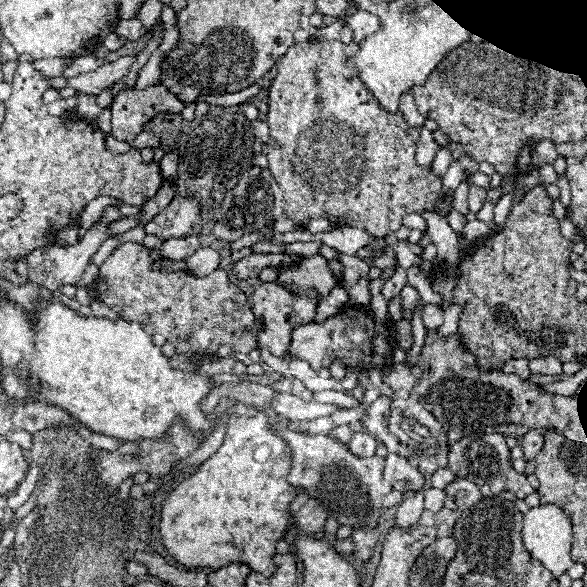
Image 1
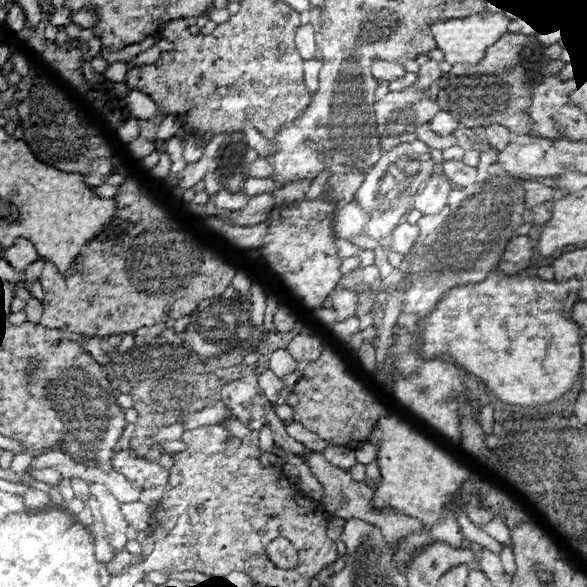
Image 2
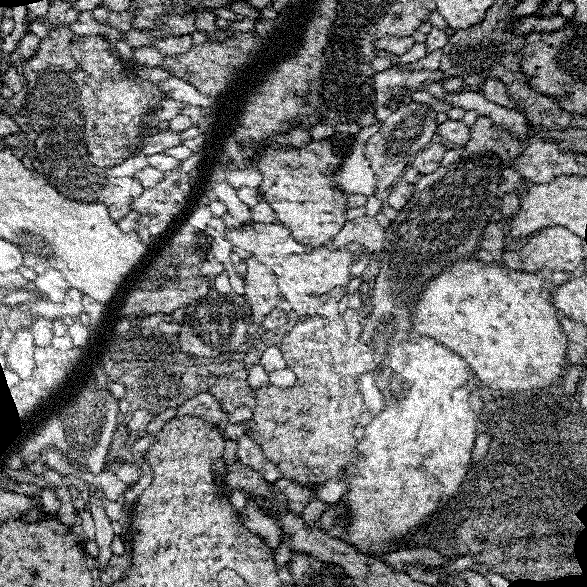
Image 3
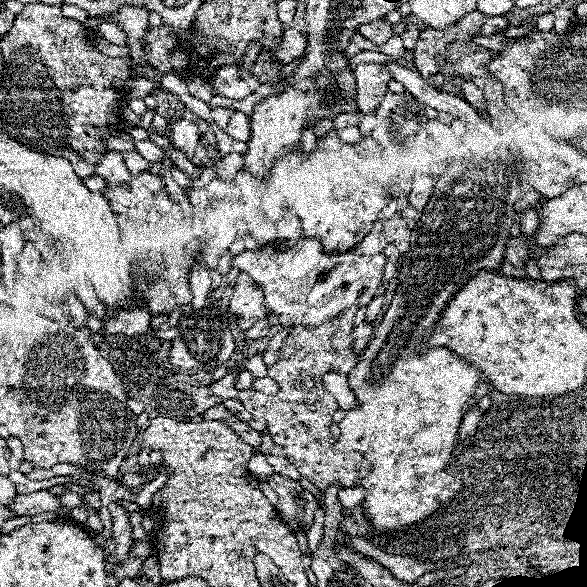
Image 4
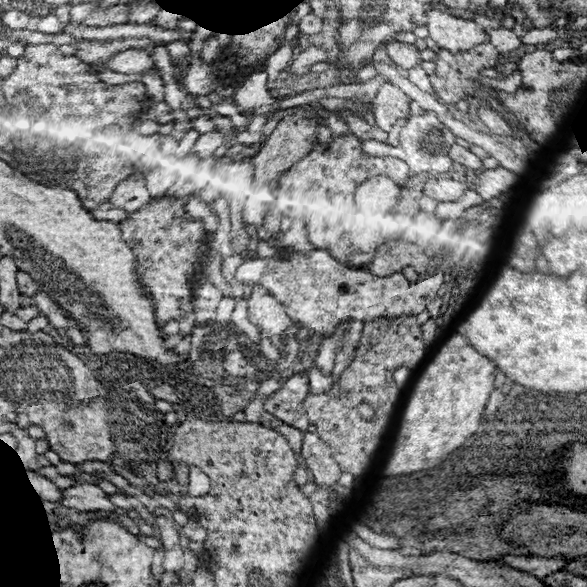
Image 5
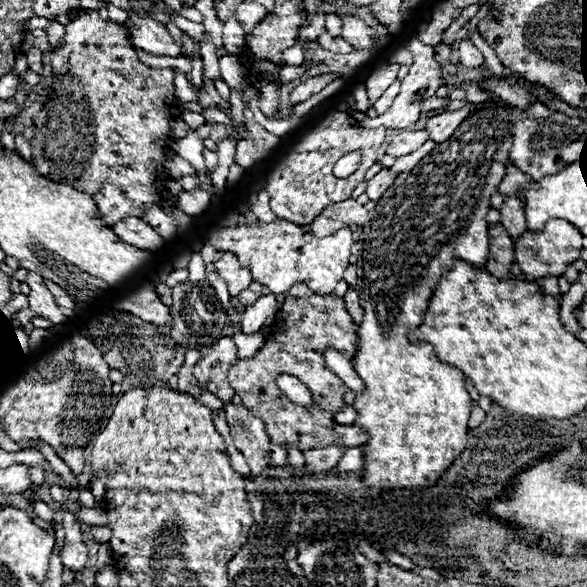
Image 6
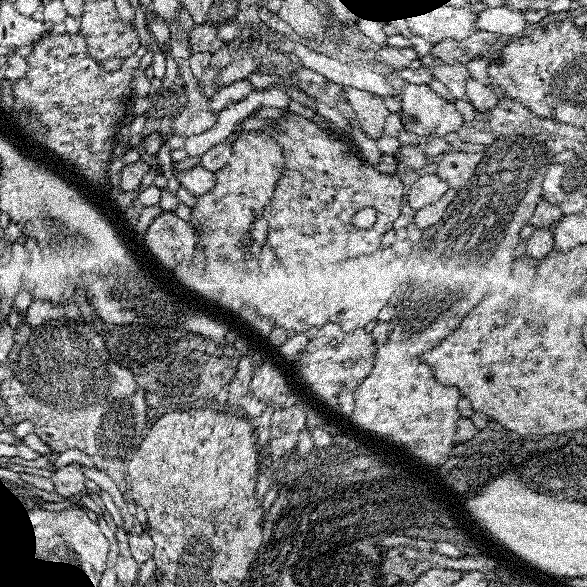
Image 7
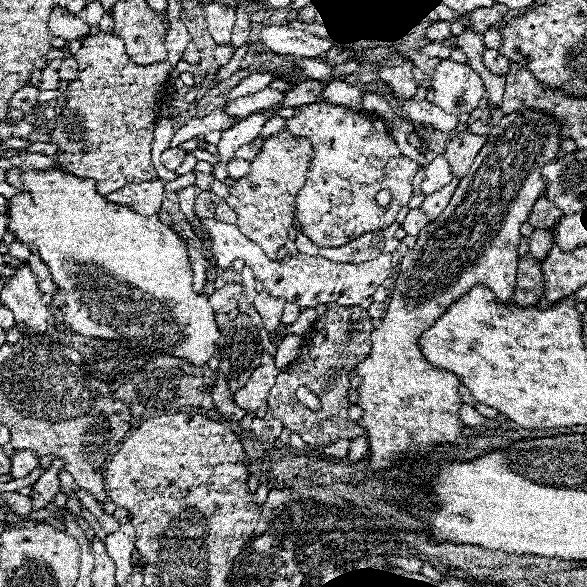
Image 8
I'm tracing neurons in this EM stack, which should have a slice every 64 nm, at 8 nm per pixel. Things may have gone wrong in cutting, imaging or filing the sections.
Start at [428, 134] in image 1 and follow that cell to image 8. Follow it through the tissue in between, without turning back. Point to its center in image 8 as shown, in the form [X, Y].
[173, 158]

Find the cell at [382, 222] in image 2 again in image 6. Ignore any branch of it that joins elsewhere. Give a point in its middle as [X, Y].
[424, 80]

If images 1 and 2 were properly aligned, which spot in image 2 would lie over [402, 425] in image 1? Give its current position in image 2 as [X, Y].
[382, 203]

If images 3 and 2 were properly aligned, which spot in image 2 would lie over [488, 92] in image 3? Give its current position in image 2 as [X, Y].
[486, 131]

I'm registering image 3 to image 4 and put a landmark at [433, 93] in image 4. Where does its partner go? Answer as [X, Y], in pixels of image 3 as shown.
[451, 91]

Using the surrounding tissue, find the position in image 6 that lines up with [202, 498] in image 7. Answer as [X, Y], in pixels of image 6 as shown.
[172, 469]

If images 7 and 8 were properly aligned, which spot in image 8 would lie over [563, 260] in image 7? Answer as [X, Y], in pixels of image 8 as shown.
[563, 262]

